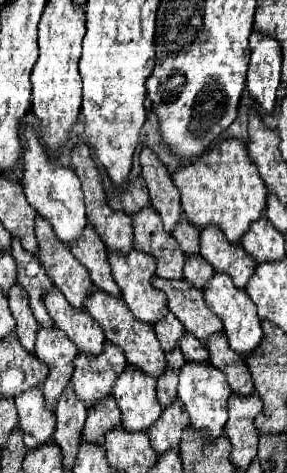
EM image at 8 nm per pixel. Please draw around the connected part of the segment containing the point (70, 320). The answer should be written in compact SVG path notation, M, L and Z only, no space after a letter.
M53 288L45 296L45 308L49 316L53 318L55 326L63 330L69 340L87 354L101 354L105 346L105 334L101 326L83 310L71 310L71 304L65 300L65 296Z

